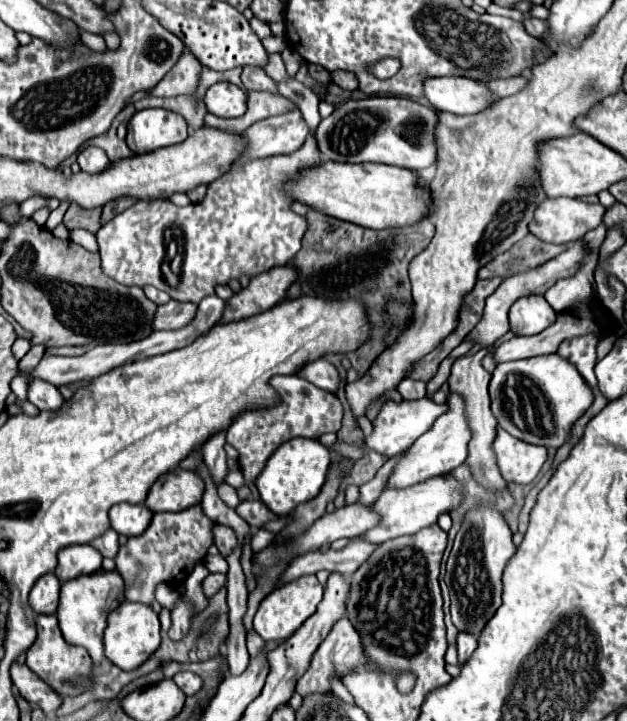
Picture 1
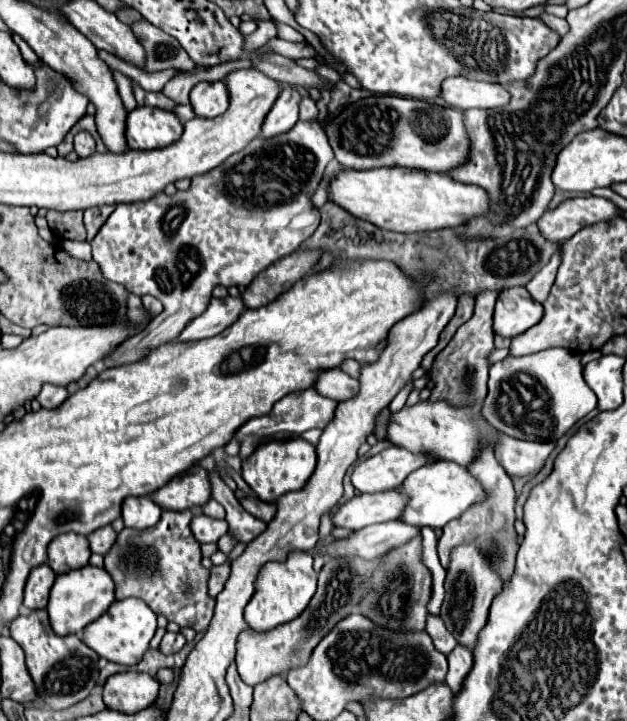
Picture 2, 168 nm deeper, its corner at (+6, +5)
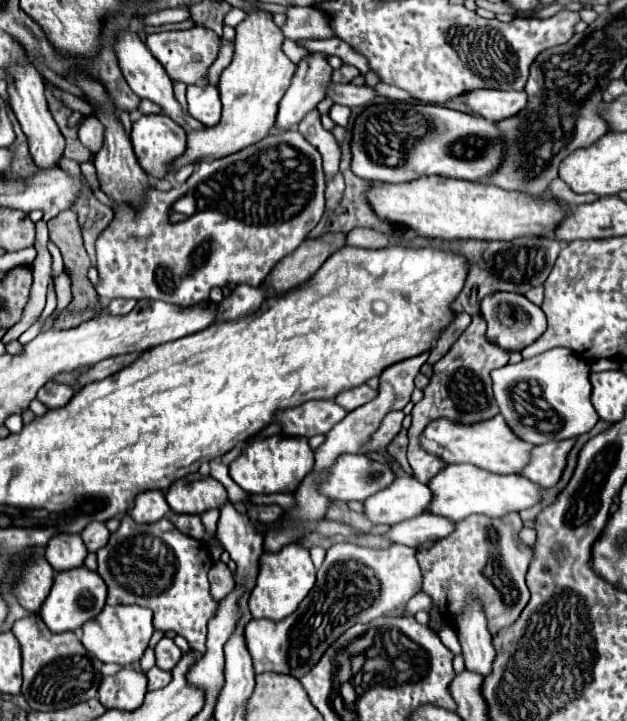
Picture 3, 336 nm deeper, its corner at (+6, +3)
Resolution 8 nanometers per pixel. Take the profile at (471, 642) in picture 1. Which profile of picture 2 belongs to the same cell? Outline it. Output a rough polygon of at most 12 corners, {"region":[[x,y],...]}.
{"region":[[458,644],[448,654],[446,684],[458,692],[472,668],[472,652]]}

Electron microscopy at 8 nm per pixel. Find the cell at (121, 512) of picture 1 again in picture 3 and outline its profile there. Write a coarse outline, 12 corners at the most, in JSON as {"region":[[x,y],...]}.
{"region":[[162,490],[136,496],[128,512],[136,522],[150,524],[170,514]]}

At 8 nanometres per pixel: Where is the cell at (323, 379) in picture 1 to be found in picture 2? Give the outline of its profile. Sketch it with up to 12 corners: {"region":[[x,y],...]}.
{"region":[[340,368],[318,372],[314,388],[342,402],[358,392],[358,380]]}

